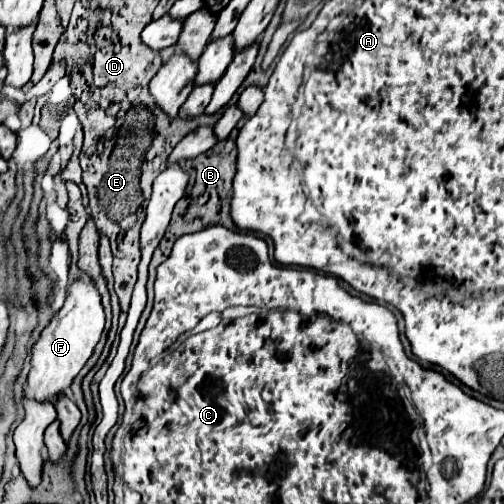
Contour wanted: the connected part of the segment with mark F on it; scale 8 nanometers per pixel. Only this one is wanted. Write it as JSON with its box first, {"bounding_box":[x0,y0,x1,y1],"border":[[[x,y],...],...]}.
{"bounding_box":[26,275,104,403],"border":[[[84,275],[82,279],[74,281],[68,287],[64,307],[56,313],[52,323],[42,331],[38,343],[32,347],[32,369],[28,373],[28,385],[26,385],[28,397],[40,403],[44,401],[56,403],[56,399],[64,395],[66,389],[70,389],[74,377],[92,357],[94,347],[100,341],[102,329],[104,329],[104,309],[100,303],[100,295],[94,283]]]}

